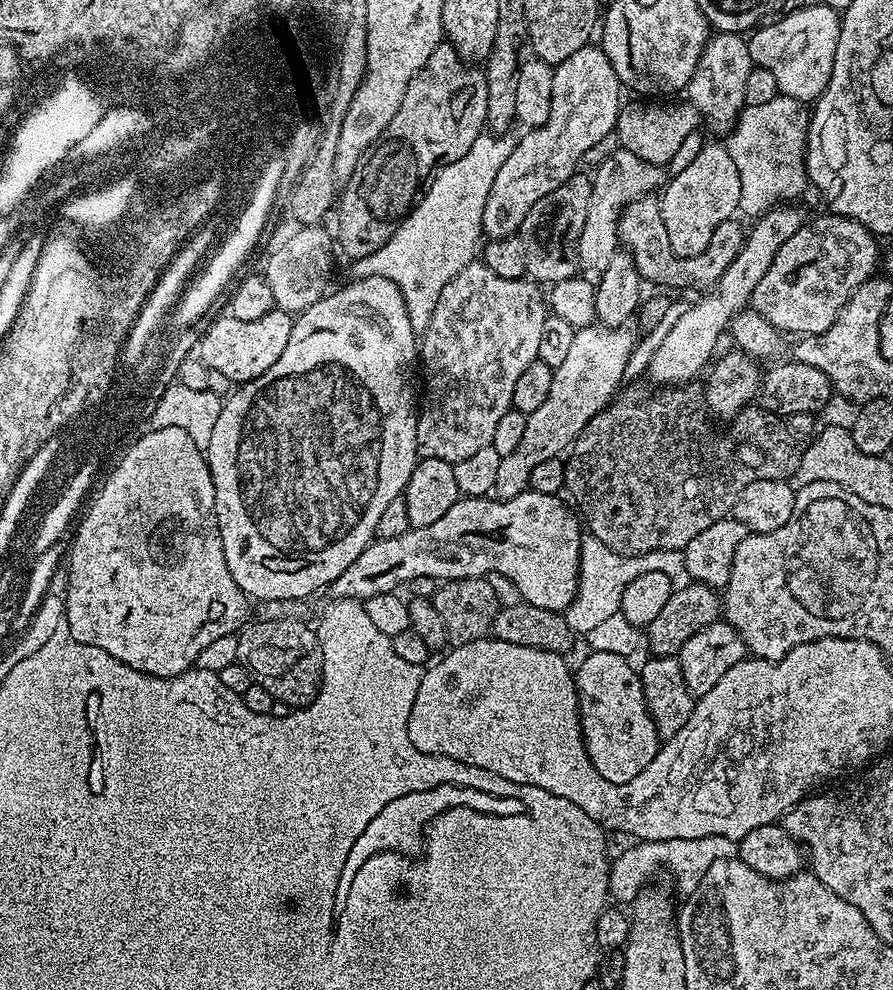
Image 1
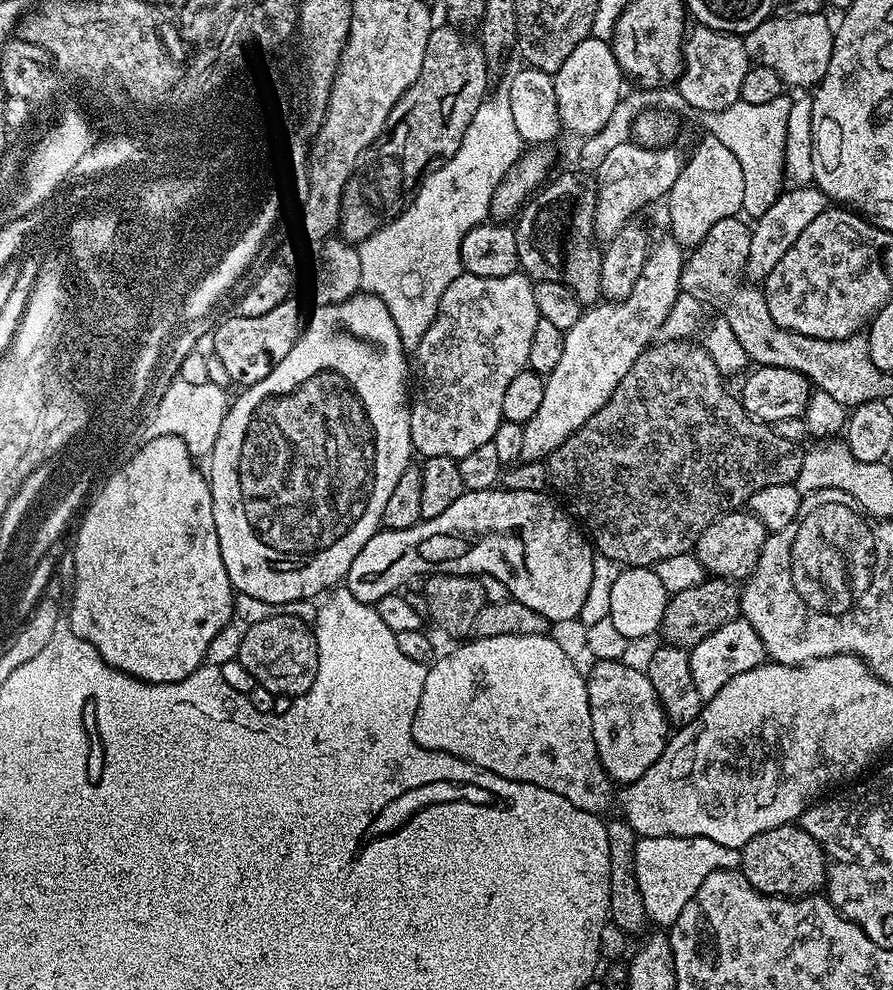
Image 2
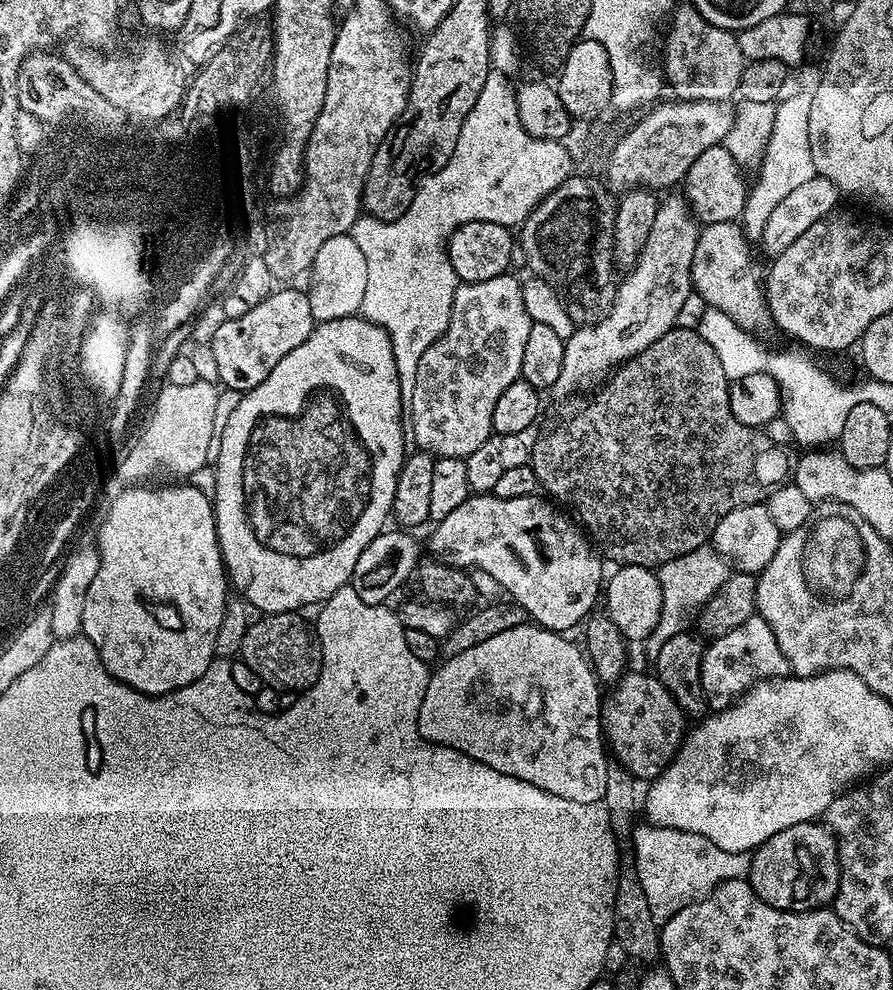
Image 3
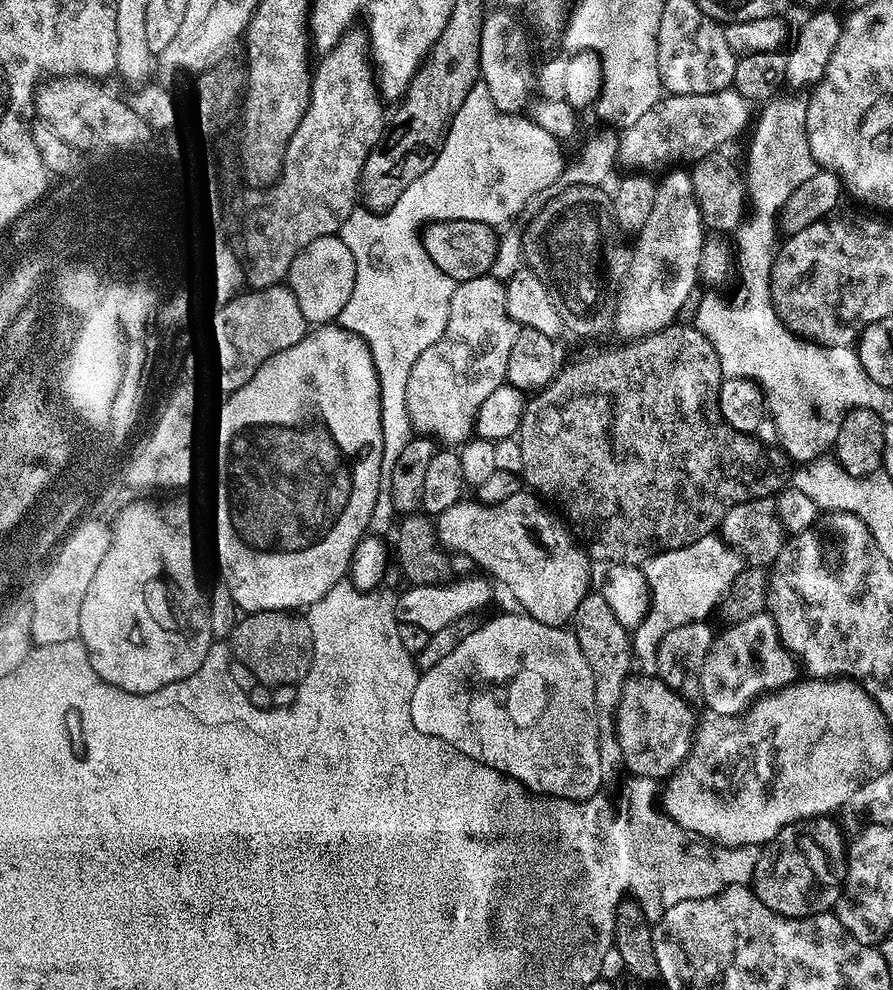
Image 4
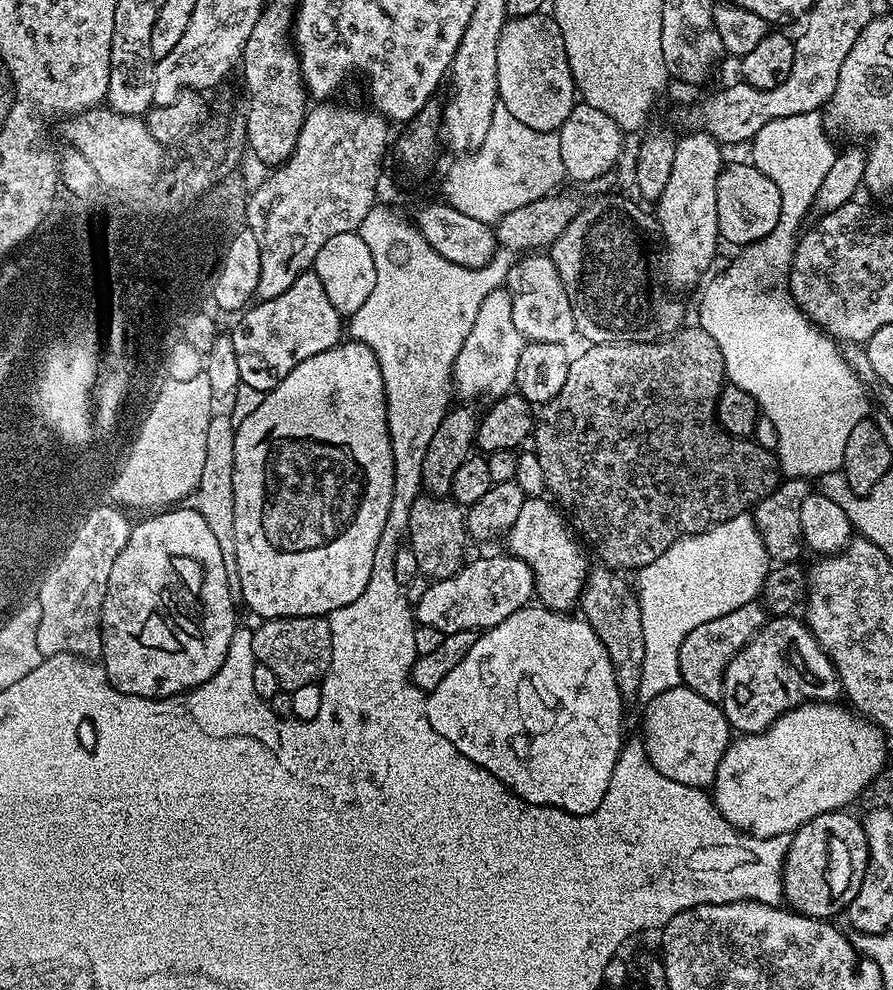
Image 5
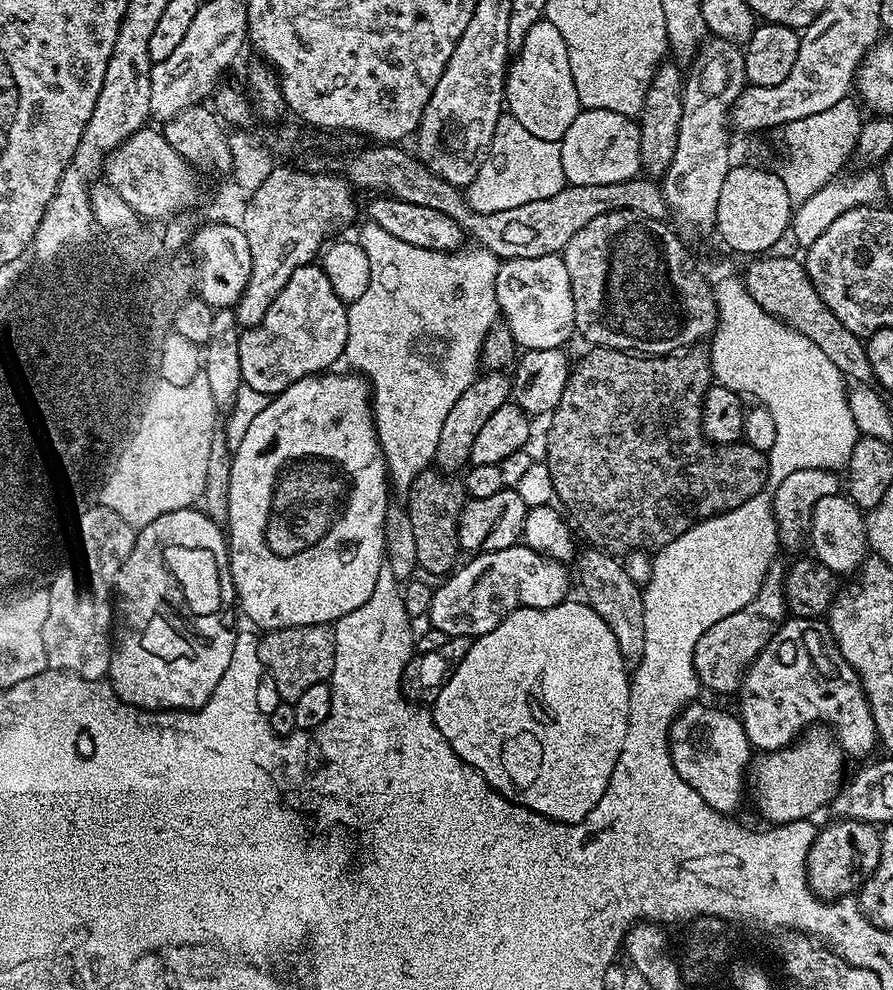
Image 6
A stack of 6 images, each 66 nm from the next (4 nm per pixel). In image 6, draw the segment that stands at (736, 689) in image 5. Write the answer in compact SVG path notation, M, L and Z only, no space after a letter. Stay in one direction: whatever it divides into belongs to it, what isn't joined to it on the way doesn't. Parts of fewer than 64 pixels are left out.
M785 619L766 647L751 657L739 681L739 692L738 715L746 730L746 738L752 743L753 749L761 753L777 752L779 748L788 747L805 729L816 725L830 726L845 757L864 756L872 747L877 747L876 723L868 695L850 662L842 658L842 650L838 650L831 631L819 619Z

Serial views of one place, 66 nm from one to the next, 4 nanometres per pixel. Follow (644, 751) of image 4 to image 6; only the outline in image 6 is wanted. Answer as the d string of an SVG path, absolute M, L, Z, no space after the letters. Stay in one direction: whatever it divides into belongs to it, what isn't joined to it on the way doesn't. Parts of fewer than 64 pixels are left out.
M693 702L681 711L676 717L670 733L670 751L674 768L683 780L714 810L725 814L732 814L732 811L740 804L744 792L746 796L746 773L750 768L750 761L754 756L752 743L746 738L746 730L742 726L739 715L723 712L720 708L707 708L701 702Z

